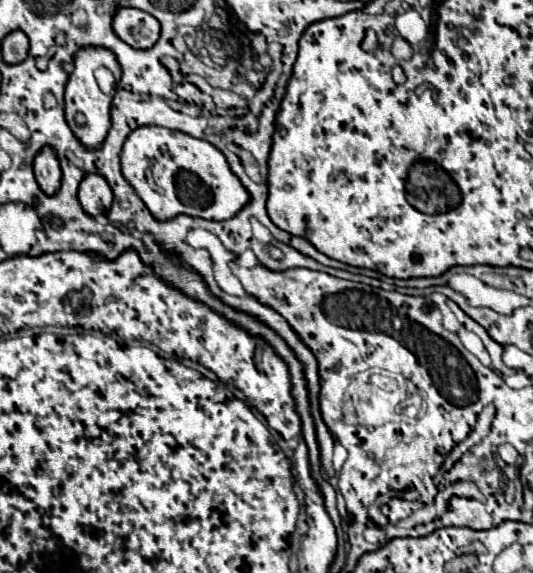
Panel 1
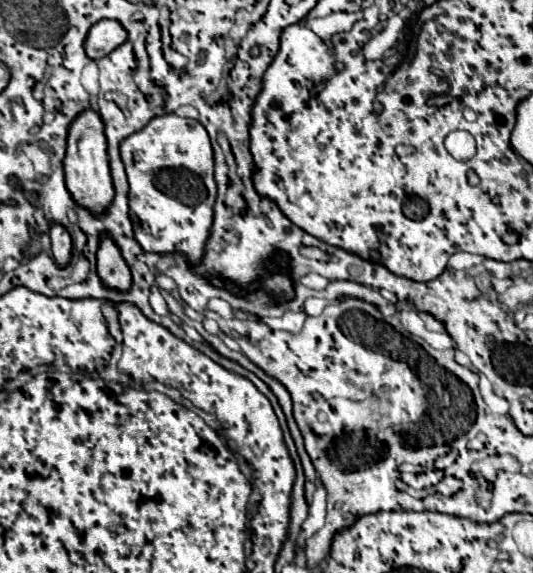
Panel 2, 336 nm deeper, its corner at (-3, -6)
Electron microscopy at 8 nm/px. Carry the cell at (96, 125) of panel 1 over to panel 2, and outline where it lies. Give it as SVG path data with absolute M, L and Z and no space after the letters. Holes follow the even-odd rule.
M89 107L73 119L69 127L67 155L63 159L63 165L65 165L65 183L73 199L93 213L103 213L103 209L113 199L113 183L111 183L111 173L109 173L105 125L95 109Z

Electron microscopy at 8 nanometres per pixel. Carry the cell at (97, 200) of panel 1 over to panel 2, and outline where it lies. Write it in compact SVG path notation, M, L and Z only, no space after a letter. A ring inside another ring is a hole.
M111 235L101 237L101 245L97 249L97 273L107 287L115 289L131 287L131 271L123 261L121 251L111 239Z

